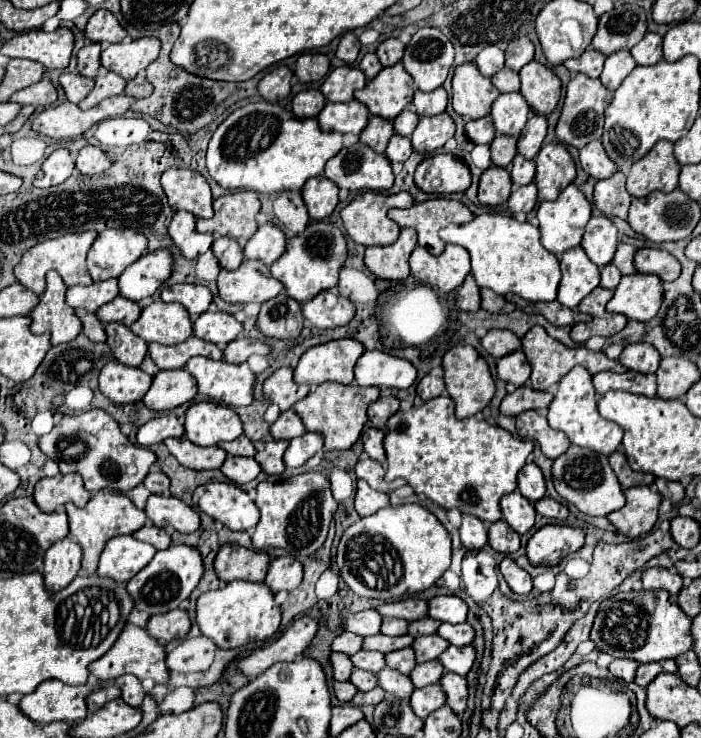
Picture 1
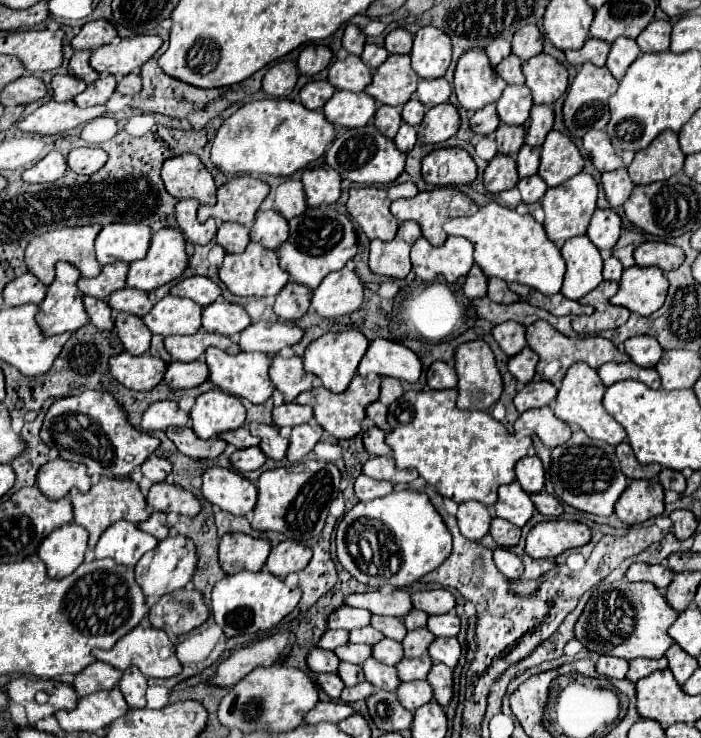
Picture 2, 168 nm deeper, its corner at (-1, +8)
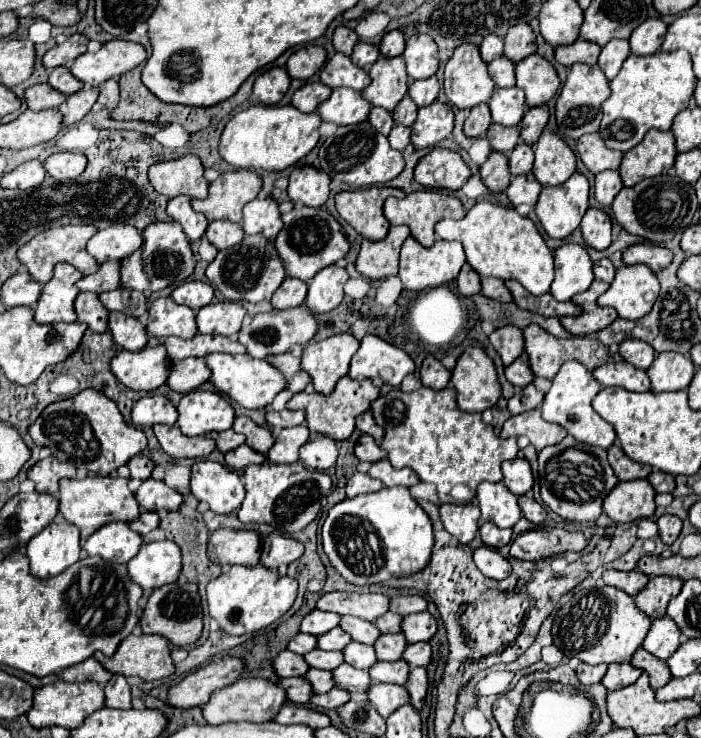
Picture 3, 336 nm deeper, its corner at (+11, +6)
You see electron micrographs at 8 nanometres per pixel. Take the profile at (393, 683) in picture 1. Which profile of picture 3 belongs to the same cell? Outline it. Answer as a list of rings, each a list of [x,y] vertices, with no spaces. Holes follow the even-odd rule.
[[[340,664],[340,668],[334,668],[332,678],[334,678],[336,688],[342,688],[350,694],[364,694],[370,684],[368,672],[352,668],[350,664]]]

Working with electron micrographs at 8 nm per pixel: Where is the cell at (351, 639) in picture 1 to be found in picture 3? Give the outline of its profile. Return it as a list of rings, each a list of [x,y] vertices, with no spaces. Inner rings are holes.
[[[298,634],[298,636],[294,636],[290,642],[288,642],[288,650],[290,652],[296,652],[296,654],[308,654],[310,650],[314,650],[316,648],[316,636],[312,636],[312,634]]]

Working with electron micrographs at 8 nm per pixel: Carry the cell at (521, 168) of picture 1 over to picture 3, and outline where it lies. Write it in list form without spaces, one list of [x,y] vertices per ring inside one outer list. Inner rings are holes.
[[[518,142],[516,148],[510,154],[510,172],[512,172],[512,176],[530,172],[532,164],[534,164],[534,148],[524,144],[524,142]]]

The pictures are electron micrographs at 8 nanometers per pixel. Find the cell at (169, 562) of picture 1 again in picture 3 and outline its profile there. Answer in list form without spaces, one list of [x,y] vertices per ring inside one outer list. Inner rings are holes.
[[[172,540],[142,544],[140,552],[128,562],[130,578],[142,588],[160,588],[180,576],[180,548]]]

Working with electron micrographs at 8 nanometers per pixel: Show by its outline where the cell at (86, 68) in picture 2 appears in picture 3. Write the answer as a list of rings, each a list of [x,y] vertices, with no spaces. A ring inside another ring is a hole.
[[[60,66],[60,68],[56,68],[56,70],[50,72],[48,84],[50,84],[54,90],[62,92],[64,96],[70,96],[70,94],[82,90],[82,82],[76,80],[76,78],[70,74],[70,70],[64,68],[64,66]]]

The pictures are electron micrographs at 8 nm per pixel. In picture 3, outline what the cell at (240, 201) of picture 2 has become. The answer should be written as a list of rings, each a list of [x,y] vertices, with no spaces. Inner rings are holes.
[[[254,170],[222,172],[212,184],[204,200],[192,200],[192,208],[212,220],[242,220],[242,208],[252,202],[262,188],[262,180]]]

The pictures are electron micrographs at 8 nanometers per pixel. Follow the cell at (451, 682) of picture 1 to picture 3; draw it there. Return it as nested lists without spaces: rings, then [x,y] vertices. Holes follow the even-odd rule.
[[[412,668],[410,670],[410,676],[404,684],[408,688],[408,694],[410,694],[410,704],[420,710],[422,704],[424,704],[424,696],[426,696],[426,690],[428,690],[428,678],[426,678],[426,668]]]

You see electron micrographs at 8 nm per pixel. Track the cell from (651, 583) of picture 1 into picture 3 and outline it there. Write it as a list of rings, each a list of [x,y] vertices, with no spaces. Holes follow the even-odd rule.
[[[606,570],[602,574],[602,582],[624,590],[628,596],[634,596],[636,592],[640,592],[640,588],[644,588],[644,584],[648,582],[648,576],[642,576],[638,570],[630,570],[630,572]]]

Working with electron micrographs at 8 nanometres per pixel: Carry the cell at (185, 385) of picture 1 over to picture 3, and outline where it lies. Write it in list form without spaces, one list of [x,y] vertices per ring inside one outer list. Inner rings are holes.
[[[188,358],[172,364],[170,376],[168,376],[168,386],[176,392],[190,392],[202,386],[210,378],[210,368],[206,366],[204,358]]]

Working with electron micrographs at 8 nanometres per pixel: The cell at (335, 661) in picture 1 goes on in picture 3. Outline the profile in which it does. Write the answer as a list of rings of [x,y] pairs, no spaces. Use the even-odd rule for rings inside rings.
[[[284,650],[274,658],[272,668],[278,678],[290,678],[290,676],[304,676],[304,672],[308,670],[308,664],[304,664],[304,658],[300,654],[292,654]]]

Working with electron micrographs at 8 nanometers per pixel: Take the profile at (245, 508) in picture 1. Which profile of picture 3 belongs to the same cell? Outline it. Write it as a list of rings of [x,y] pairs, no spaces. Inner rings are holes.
[[[198,460],[192,466],[192,494],[198,500],[210,504],[216,514],[230,514],[240,508],[244,498],[244,486],[240,476],[218,462]]]

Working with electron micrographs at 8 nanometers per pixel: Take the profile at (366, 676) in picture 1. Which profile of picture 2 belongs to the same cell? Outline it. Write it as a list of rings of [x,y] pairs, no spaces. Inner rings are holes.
[[[340,662],[338,676],[342,678],[342,682],[346,686],[356,686],[362,680],[362,668],[356,664],[350,664],[350,662]]]

